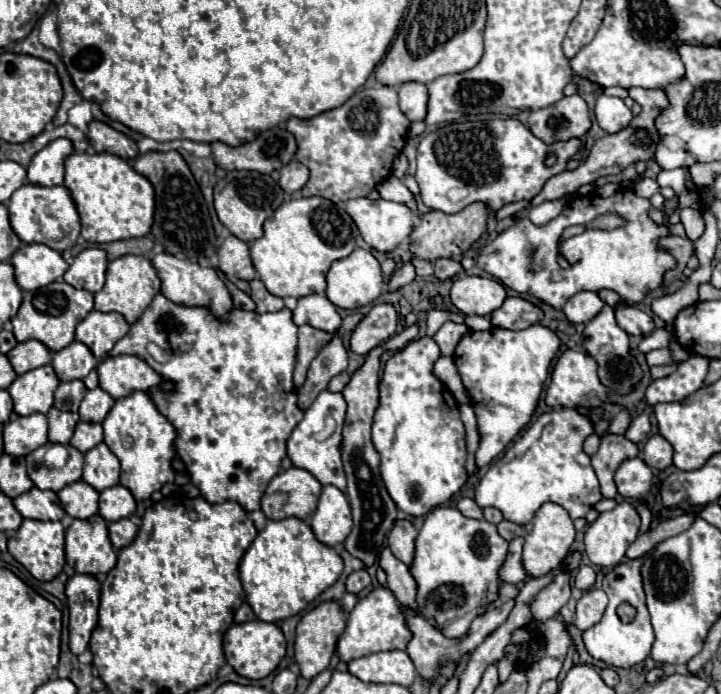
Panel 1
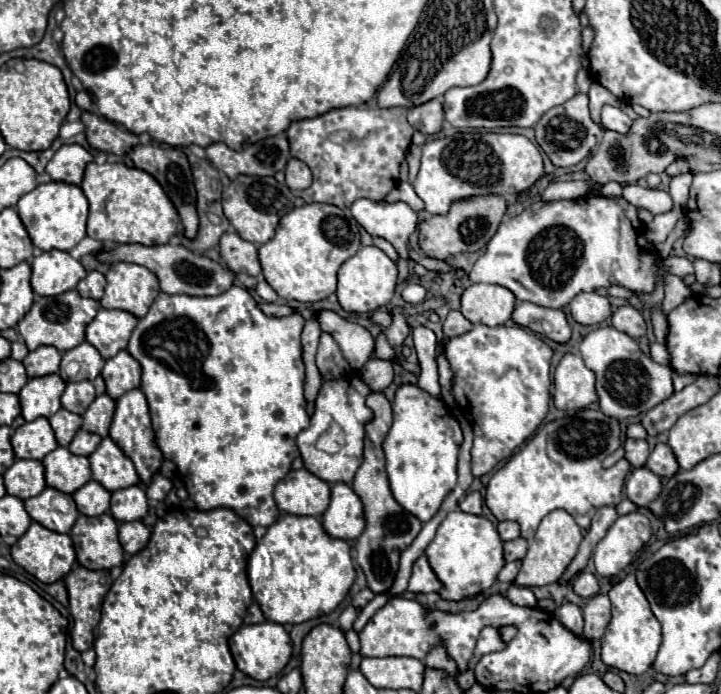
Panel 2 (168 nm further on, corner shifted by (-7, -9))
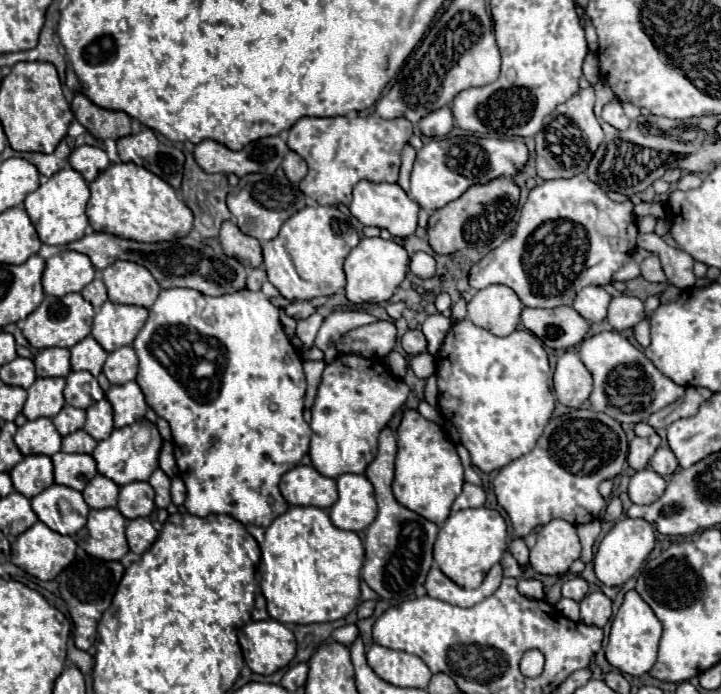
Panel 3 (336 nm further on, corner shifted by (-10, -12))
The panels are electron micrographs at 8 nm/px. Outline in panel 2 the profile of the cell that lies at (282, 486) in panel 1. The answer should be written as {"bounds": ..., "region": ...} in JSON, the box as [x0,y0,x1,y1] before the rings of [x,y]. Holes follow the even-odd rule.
{"bounds":[275,469,331,517],"region":[[[307,469],[289,471],[275,485],[275,503],[279,511],[289,515],[321,517],[329,505],[331,487]]]}

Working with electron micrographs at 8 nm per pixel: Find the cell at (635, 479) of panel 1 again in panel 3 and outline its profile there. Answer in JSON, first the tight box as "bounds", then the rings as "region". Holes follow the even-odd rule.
{"bounds":[628,470,666,504],"region":[[[640,470],[630,478],[628,494],[634,504],[652,504],[662,496],[666,482],[654,470]]]}

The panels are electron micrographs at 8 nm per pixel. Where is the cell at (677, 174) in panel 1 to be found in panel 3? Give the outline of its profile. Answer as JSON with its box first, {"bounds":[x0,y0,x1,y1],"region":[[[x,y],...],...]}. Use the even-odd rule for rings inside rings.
{"bounds":[678,174,702,190],"region":[[[684,174],[680,180],[678,180],[678,188],[680,190],[692,190],[692,188],[698,188],[702,184],[700,176],[698,174]]]}

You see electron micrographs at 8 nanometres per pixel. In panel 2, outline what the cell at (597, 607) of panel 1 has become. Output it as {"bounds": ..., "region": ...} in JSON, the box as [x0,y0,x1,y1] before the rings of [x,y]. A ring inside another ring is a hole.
{"bounds":[583,595,611,641],"region":[[[595,595],[587,601],[587,605],[583,607],[583,619],[585,619],[585,639],[587,641],[595,641],[601,639],[601,635],[605,633],[609,621],[611,621],[611,601],[607,595]]]}

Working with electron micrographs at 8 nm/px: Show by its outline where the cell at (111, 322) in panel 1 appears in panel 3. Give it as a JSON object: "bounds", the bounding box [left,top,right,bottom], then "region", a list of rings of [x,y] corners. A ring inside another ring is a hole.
{"bounds":[92,300,148,352],"region":[[[108,300],[94,316],[92,336],[106,352],[112,352],[114,348],[130,346],[140,328],[146,324],[146,318],[148,310],[142,306],[114,304]]]}

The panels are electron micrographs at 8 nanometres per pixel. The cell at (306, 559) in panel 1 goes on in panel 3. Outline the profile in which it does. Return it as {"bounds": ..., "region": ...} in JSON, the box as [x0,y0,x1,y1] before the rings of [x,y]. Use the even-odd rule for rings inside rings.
{"bounds":[260,506,364,624],"region":[[[292,506],[264,532],[260,588],[268,600],[268,614],[284,624],[332,622],[346,616],[360,598],[362,564],[364,546],[356,532],[336,528],[322,508]]]}

